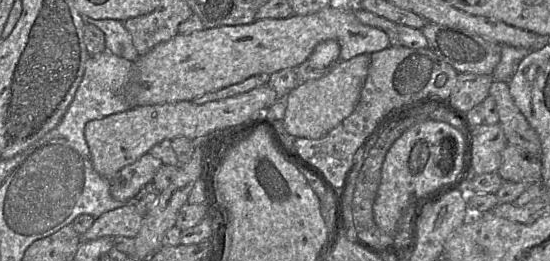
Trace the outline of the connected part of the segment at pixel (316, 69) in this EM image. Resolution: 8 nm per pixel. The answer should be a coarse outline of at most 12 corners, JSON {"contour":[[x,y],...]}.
{"contour":[[328,39],[295,68],[297,85],[327,75],[340,61]]}

